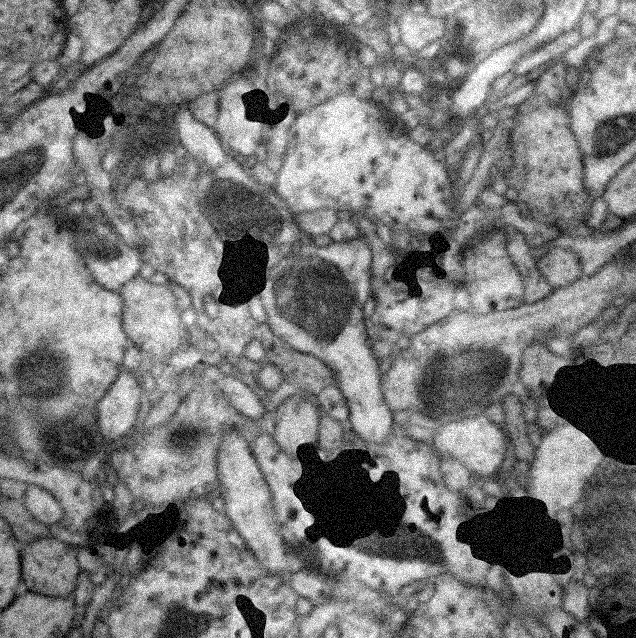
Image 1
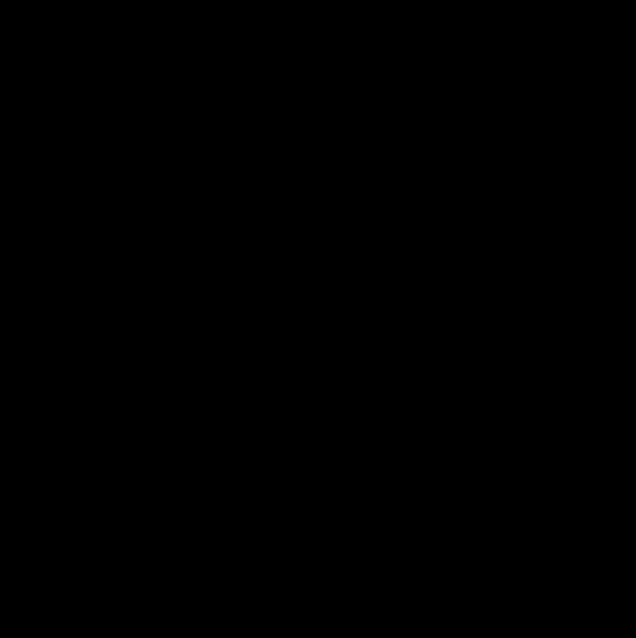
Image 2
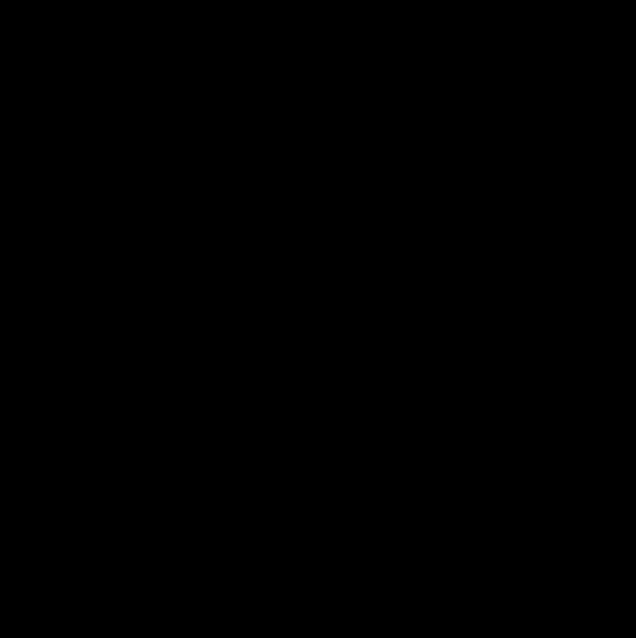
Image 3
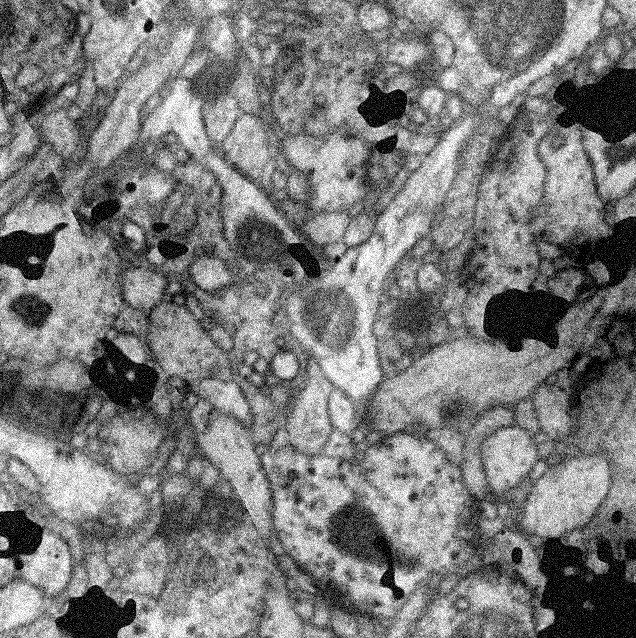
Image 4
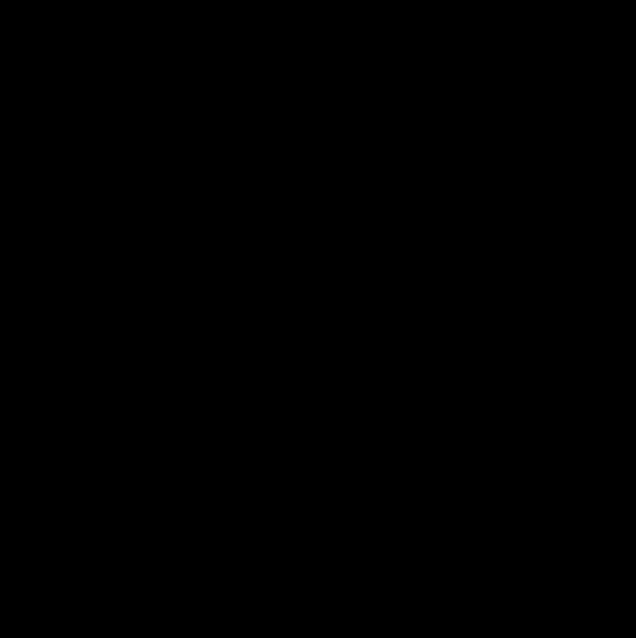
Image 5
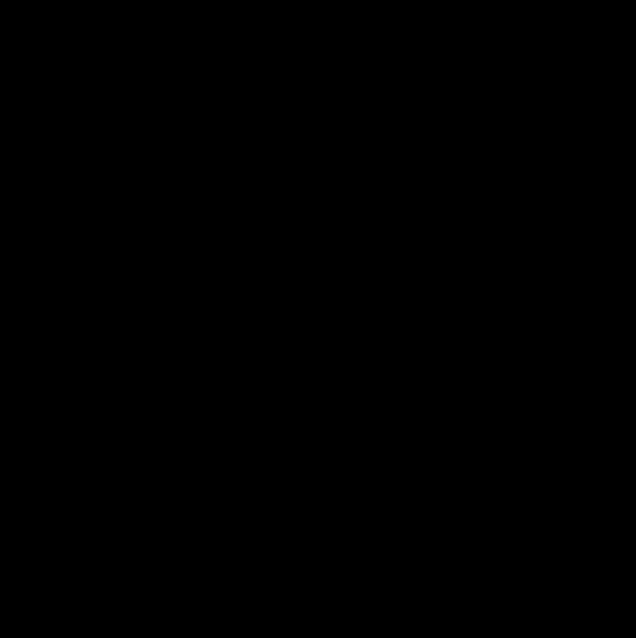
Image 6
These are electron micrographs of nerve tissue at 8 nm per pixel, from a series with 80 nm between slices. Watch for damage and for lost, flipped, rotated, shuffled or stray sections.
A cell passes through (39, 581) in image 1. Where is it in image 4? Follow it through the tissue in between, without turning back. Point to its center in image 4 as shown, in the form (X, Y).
(44, 561)

